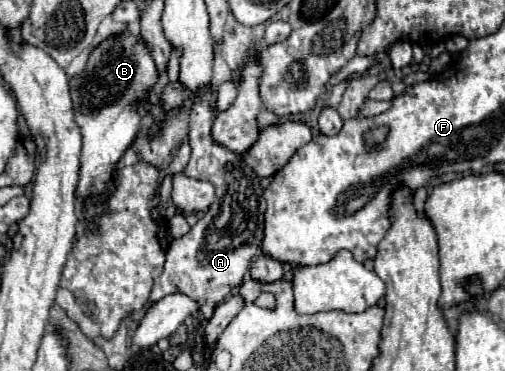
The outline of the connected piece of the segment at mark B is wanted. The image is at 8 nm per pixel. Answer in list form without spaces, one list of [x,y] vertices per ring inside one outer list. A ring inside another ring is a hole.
[[[122,31],[118,35],[102,39],[92,51],[86,61],[86,67],[82,75],[76,75],[70,79],[70,97],[72,97],[72,109],[74,109],[74,119],[80,127],[82,133],[82,157],[80,157],[80,181],[76,187],[76,197],[82,199],[82,225],[86,227],[88,233],[96,231],[96,221],[106,215],[108,209],[108,199],[102,195],[110,195],[116,185],[116,173],[118,173],[118,161],[124,155],[124,151],[134,143],[138,131],[140,131],[140,121],[142,115],[138,113],[138,105],[142,105],[148,99],[148,93],[154,89],[158,81],[158,69],[156,63],[150,55],[148,45],[142,41],[142,37],[136,37],[128,31]]]

